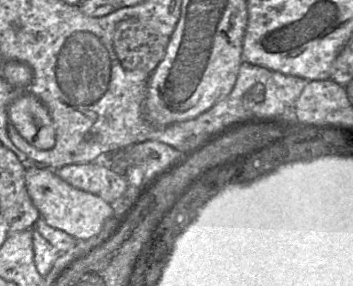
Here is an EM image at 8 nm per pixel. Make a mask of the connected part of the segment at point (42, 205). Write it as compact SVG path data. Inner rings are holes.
M32 163L26 166L25 180L28 194L39 211L40 219L49 226L64 231L78 240L86 240L99 235L109 220L118 220L108 202L71 186L56 174L55 169L37 168L32 166Z

